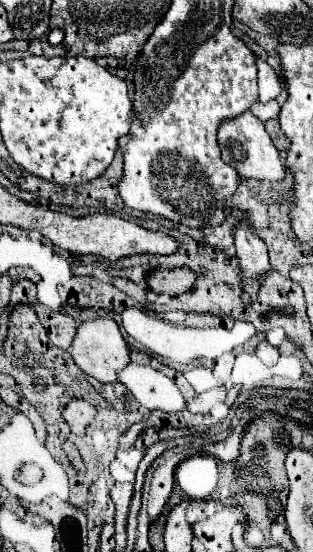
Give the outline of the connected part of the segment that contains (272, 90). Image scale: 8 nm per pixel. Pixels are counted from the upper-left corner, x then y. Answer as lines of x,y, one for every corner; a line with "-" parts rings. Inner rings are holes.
256,58
256,64
258,67
259,101
266,104
266,102
276,100
280,96
280,92
282,92
280,78
267,62

